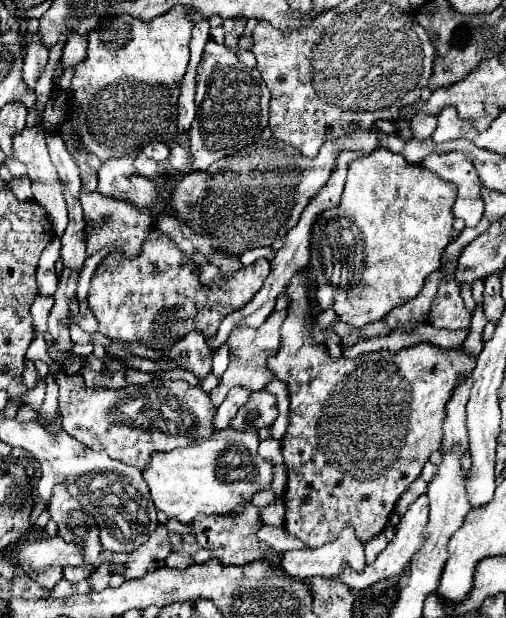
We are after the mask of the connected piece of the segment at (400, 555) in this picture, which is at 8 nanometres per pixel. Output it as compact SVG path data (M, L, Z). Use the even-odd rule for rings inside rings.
M421 495L413 505L409 505L407 513L401 517L401 523L397 525L397 533L395 533L393 541L377 555L375 563L373 565L367 565L363 571L353 571L349 565L345 565L345 569L341 569L339 581L343 585L351 587L351 589L367 589L369 585L373 585L373 583L377 583L381 579L399 575L407 567L407 563L411 561L411 557L417 553L417 549L419 549L419 545L423 541L421 533L423 533L427 521L429 521L429 499L427 499L427 495Z

